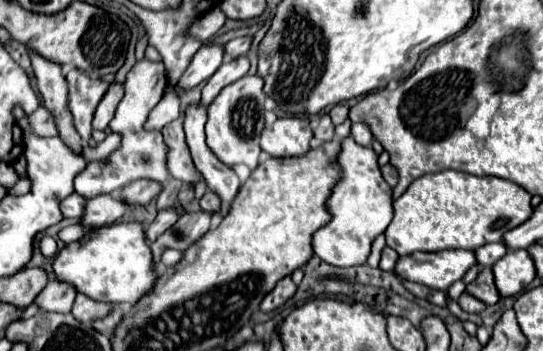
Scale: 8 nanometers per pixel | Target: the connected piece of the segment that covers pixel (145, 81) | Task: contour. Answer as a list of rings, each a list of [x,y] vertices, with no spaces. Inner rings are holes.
[[[141,59],[135,63],[135,67],[129,71],[127,81],[125,81],[125,97],[121,99],[113,121],[109,123],[109,129],[115,133],[123,135],[123,143],[117,149],[117,175],[115,177],[75,177],[75,193],[79,193],[85,199],[103,195],[103,193],[113,193],[127,183],[135,181],[137,177],[147,177],[155,179],[159,183],[167,183],[169,173],[165,167],[165,145],[163,145],[163,135],[161,131],[145,131],[143,123],[149,115],[149,111],[161,101],[163,89],[167,85],[167,75],[165,75],[165,65],[163,61],[149,61]]]

